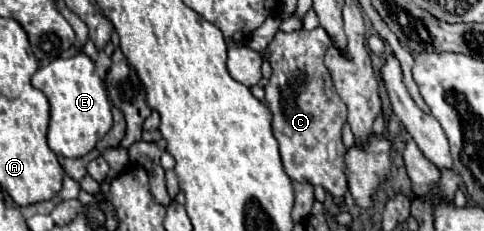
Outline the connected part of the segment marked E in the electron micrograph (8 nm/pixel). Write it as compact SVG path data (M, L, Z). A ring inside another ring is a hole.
M85 53L51 61L49 65L37 69L31 83L35 89L45 93L51 105L47 145L55 155L83 157L91 149L95 149L97 141L111 129L111 105L107 101L103 81L95 71L95 63Z

